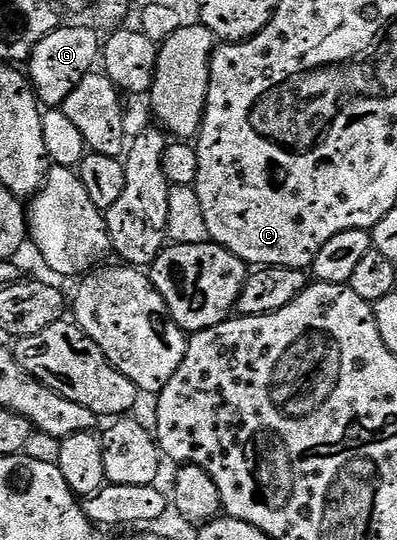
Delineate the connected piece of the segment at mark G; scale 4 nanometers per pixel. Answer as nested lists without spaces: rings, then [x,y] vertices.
[[[76,24],[60,25],[59,29],[49,32],[45,40],[37,44],[25,63],[25,74],[36,98],[44,107],[59,108],[63,101],[77,88],[86,75],[92,73],[94,64],[101,54],[101,38],[98,33],[86,30]]]

